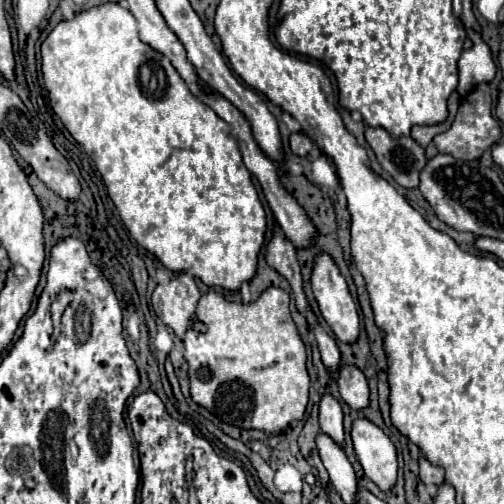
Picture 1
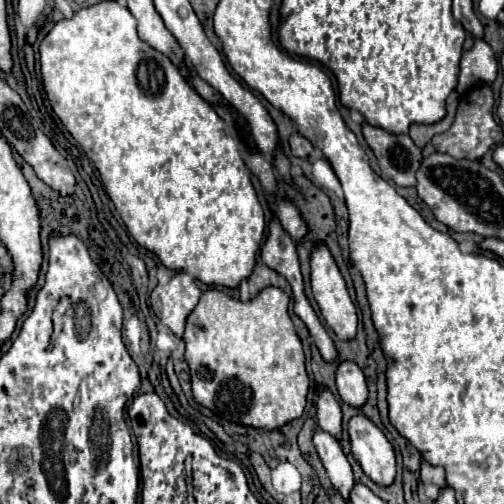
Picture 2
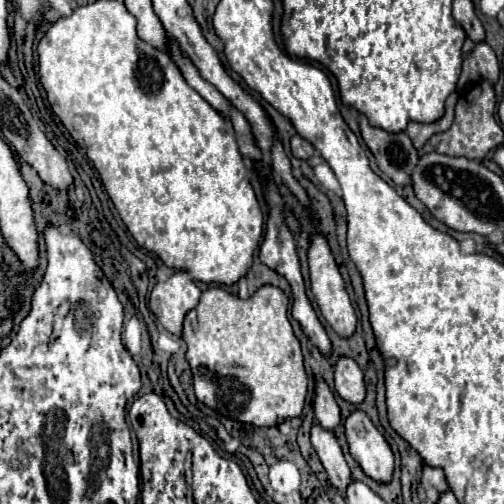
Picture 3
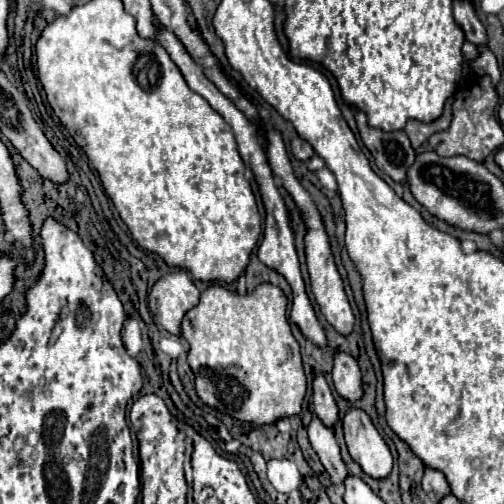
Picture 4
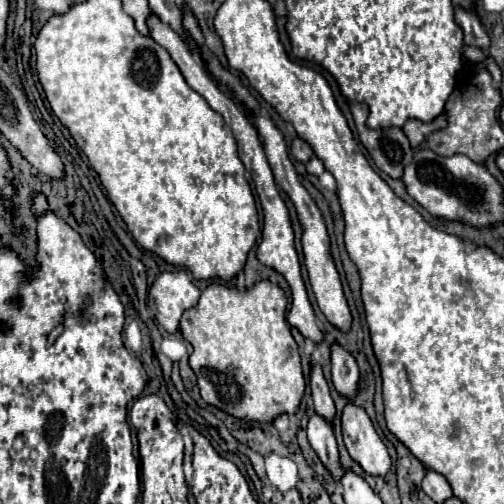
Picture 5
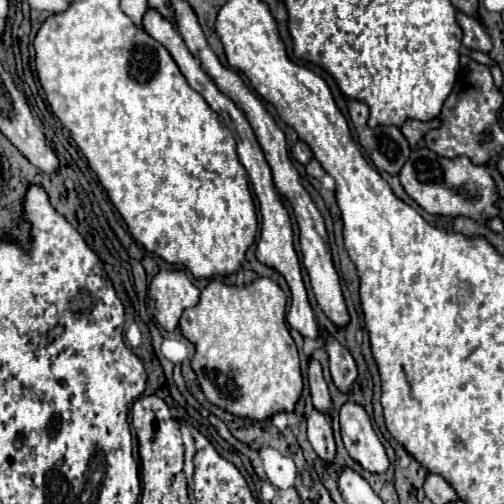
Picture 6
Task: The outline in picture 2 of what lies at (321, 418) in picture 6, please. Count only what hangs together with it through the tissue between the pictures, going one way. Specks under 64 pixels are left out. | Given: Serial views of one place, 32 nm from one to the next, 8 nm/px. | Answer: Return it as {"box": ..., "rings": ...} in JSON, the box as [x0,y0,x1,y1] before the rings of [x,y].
{"box":[312,428,354,500],"rings":[[[318,428],[318,430],[314,430],[312,442],[328,472],[332,486],[342,494],[344,500],[348,500],[348,492],[352,490],[352,484],[354,484],[354,474],[352,474],[352,468],[342,452],[338,440],[332,434]]]}

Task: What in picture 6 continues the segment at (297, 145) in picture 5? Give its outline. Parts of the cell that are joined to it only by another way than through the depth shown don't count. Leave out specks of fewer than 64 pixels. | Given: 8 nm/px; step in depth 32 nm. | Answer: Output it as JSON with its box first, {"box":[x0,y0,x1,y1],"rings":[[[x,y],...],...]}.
{"box":[292,140,312,166],"rings":[[[298,140],[298,142],[292,146],[292,156],[294,156],[296,162],[300,162],[300,164],[304,164],[304,166],[312,160],[312,152],[310,152],[308,144],[302,142],[302,140]]]}

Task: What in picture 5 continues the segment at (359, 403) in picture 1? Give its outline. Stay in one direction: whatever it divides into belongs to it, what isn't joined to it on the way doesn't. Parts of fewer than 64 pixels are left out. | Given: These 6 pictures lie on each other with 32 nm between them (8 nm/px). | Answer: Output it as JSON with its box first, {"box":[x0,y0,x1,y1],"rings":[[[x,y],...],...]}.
{"box":[330,344,358,398],"rings":[[[340,344],[330,346],[330,360],[332,360],[332,384],[334,388],[352,398],[358,388],[358,366],[352,354],[342,348]]]}

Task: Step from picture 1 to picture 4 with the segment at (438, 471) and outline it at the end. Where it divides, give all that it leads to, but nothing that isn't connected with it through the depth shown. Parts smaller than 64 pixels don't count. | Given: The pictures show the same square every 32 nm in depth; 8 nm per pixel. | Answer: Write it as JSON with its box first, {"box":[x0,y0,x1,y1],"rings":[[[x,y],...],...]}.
{"box":[422,468,450,502],"rings":[[[426,468],[424,478],[422,478],[422,488],[424,488],[424,492],[434,492],[434,496],[436,496],[438,502],[444,496],[450,494],[450,486],[448,486],[444,474],[438,472],[438,470],[432,470],[432,468]]]}

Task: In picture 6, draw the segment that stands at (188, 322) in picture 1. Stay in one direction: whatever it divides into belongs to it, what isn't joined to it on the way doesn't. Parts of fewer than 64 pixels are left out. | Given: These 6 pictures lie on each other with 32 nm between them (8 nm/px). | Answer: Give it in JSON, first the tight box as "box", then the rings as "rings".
{"box":[148,270,200,332],"rings":[[[184,270],[158,272],[148,288],[148,302],[156,308],[156,320],[168,332],[178,326],[186,308],[196,306],[200,290],[190,282]]]}

